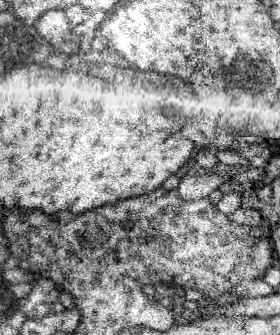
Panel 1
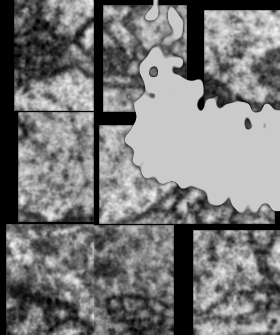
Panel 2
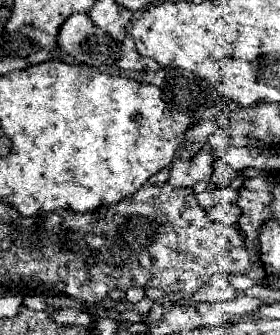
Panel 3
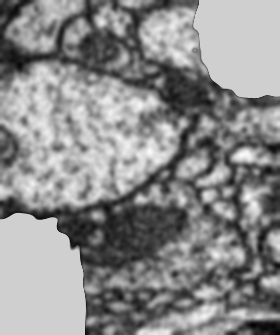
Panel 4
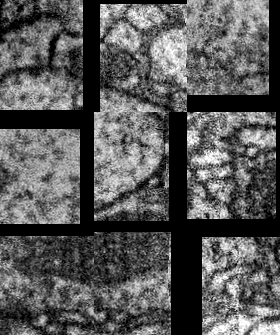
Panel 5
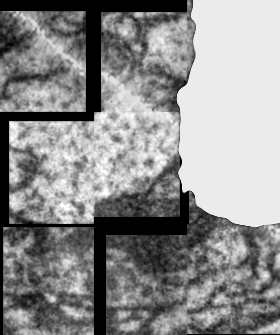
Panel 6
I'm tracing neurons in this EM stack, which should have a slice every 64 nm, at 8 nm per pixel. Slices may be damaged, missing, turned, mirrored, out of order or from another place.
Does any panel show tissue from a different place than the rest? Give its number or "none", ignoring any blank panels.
none

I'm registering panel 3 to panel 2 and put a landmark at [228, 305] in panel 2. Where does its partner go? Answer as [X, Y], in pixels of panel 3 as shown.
[215, 290]

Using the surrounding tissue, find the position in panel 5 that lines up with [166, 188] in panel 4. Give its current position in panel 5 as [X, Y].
[149, 198]

